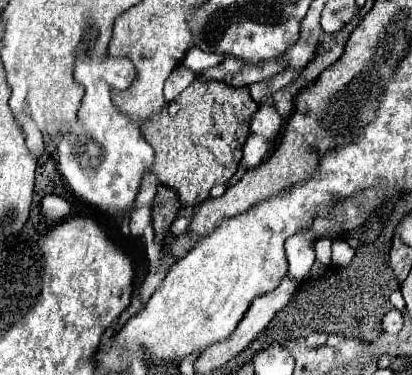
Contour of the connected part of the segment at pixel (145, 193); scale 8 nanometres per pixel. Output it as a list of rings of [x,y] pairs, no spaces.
[[[144,176],[144,182],[142,182],[142,188],[140,188],[140,192],[138,192],[138,198],[136,198],[134,208],[150,204],[150,202],[152,202],[152,198],[154,198],[154,194],[156,194],[156,184],[154,184],[154,182],[150,182],[150,178],[148,178],[148,176]]]

